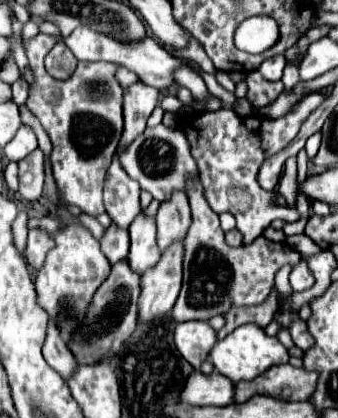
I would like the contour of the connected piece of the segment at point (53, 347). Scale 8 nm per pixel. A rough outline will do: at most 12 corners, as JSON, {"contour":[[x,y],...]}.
{"contour":[[49,322],[43,356],[65,380],[73,376],[77,358]]}

